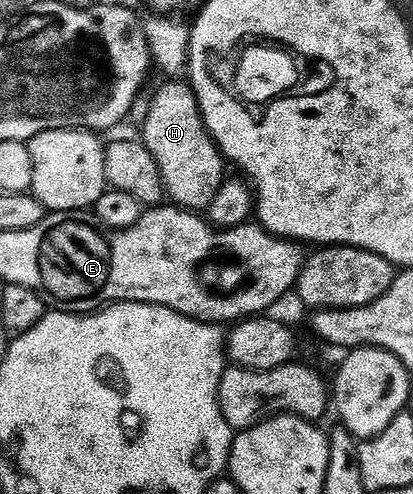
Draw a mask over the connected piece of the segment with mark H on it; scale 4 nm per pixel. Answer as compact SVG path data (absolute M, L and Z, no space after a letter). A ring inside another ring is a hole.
M166 81L162 88L154 95L154 100L150 103L150 108L146 111L146 120L142 123L142 135L140 142L146 146L148 153L152 153L152 157L156 157L156 165L160 169L160 177L162 178L162 186L165 194L170 195L175 204L186 208L187 211L202 213L207 210L212 201L212 197L216 197L216 193L222 187L224 180L227 178L227 164L224 162L221 151L214 143L214 139L210 136L210 130L206 127L206 123L202 120L202 110L198 108L198 98L196 93L190 87L189 82L182 81Z

